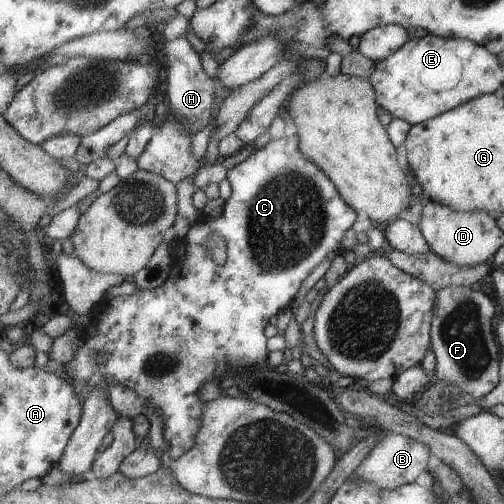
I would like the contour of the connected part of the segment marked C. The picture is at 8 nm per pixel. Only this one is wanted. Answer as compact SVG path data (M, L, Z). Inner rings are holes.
M298 133L292 136L284 135L283 138L277 138L277 140L270 140L266 146L255 150L255 153L246 158L245 161L228 170L226 179L231 185L232 194L225 203L223 214L218 218L213 218L209 222L193 225L188 230L188 233L182 240L185 244L185 254L181 258L175 259L174 265L171 266L171 272L169 272L169 278L157 289L139 290L139 292L136 291L135 295L128 293L109 298L109 302L103 304L103 311L99 312L95 316L95 319L90 322L97 327L95 335L89 337L85 330L82 331L82 335L85 338L83 347L78 351L77 357L65 365L64 369L69 375L69 382L73 384L77 393L86 393L86 400L88 394L92 393L93 389L100 389L102 387L108 390L109 377L135 390L141 398L149 400L165 420L165 439L169 440L171 444L170 456L175 459L193 449L193 446L196 446L196 435L200 432L200 427L203 425L204 416L205 403L201 402L197 397L197 393L202 386L209 381L226 383L228 381L226 377L228 376L229 364L241 368L243 365L262 365L266 363L270 352L268 350L270 339L265 334L265 328L269 326L269 320L273 316L280 314L284 309L291 308L291 304L295 301L297 293L301 290L301 286L305 284L305 280L309 278L315 266L319 266L331 252L335 252L335 250L341 252L343 249L341 244L345 240L345 232L357 222L356 210L348 202L345 202L345 199L339 194L340 190L337 190L337 185L333 182L333 179L329 178L329 175L325 174L325 170L317 166L316 162L311 162L305 156L305 153L301 152ZM213 231L217 231L227 240L228 260L223 266L216 266L213 260L209 260L206 256L205 242L207 242L207 236ZM102 353L106 353L109 356L106 361L98 359Z

